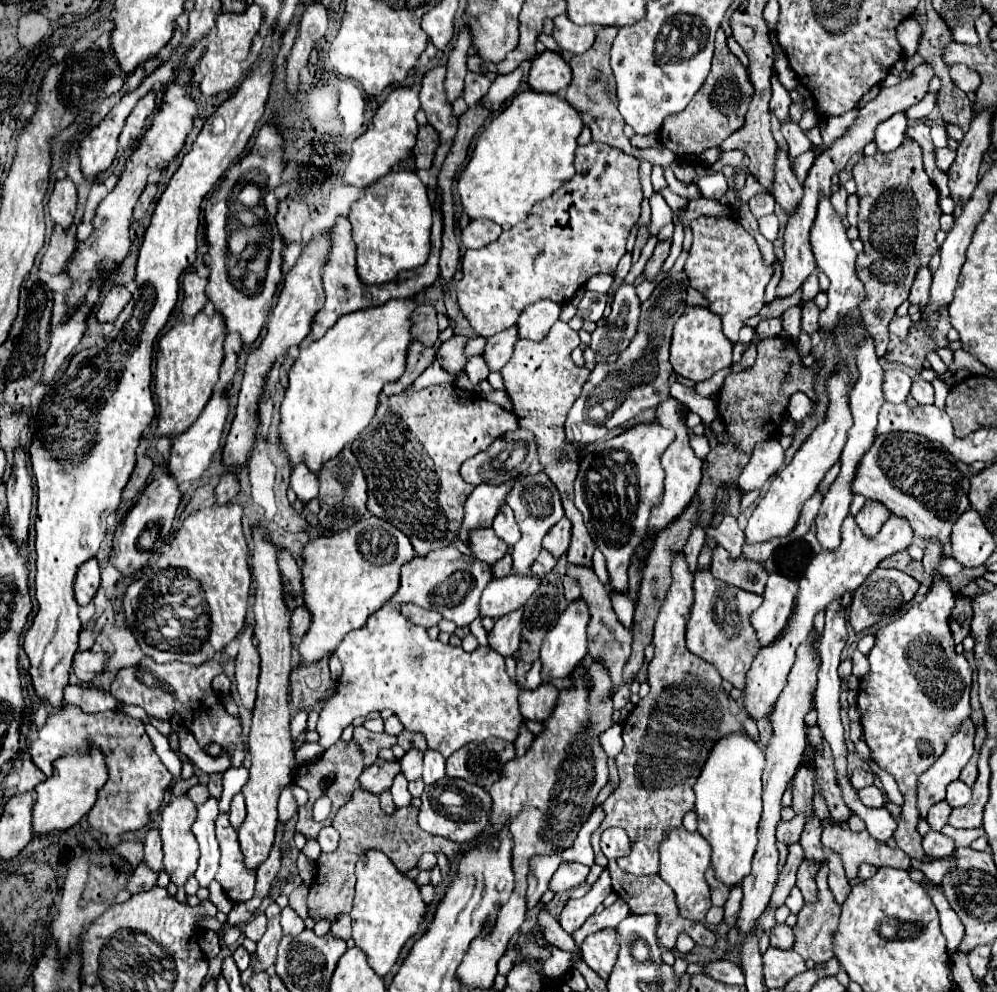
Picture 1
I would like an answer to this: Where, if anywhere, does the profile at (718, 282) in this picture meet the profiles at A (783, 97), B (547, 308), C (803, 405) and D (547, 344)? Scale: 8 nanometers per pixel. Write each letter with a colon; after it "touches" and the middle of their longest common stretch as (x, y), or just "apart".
A: apart
B: apart
C: apart
D: apart

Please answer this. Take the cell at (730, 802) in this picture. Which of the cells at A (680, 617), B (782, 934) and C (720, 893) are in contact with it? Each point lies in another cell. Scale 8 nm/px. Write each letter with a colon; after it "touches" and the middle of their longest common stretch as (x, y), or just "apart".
A: touches (704, 763)
B: apart
C: touches (718, 879)

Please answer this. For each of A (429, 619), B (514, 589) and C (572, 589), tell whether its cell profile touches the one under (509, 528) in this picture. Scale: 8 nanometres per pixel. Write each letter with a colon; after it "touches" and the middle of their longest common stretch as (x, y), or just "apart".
A: apart
B: apart
C: apart

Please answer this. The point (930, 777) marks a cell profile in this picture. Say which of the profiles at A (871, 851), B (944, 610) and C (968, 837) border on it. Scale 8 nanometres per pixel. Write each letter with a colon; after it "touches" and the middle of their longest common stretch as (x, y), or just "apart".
A: apart
B: touches (932, 764)
C: apart

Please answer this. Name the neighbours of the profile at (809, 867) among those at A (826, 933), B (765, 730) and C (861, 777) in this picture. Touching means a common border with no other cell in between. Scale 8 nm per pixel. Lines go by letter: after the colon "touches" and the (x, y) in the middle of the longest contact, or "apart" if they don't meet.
A: touches (815, 885)
B: apart
C: apart

